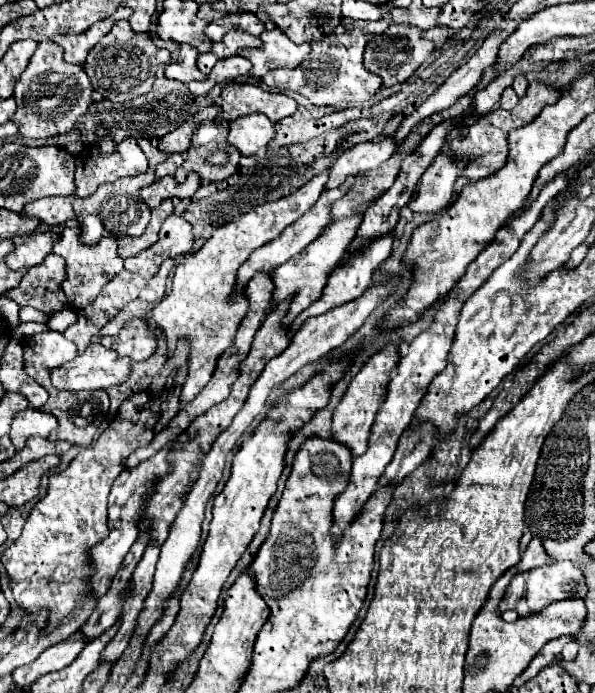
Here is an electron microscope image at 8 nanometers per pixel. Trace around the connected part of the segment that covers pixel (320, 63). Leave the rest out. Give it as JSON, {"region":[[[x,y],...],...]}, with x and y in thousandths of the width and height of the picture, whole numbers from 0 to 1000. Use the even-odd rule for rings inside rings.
{"region":[[[649,29],[605,32],[605,38],[602,35],[595,38],[595,32],[588,32],[585,38],[568,40],[561,49],[534,61],[524,61],[521,63],[524,75],[518,78],[518,84],[501,98],[481,101],[477,104],[481,115],[467,118],[467,124],[514,139],[528,153],[571,153],[571,150],[622,144],[642,127],[642,115],[635,115],[635,110],[629,110],[625,104],[612,101],[608,78],[618,58],[625,52],[642,49],[649,40],[652,40]],[[588,95],[598,95],[598,98],[588,98]]]}

